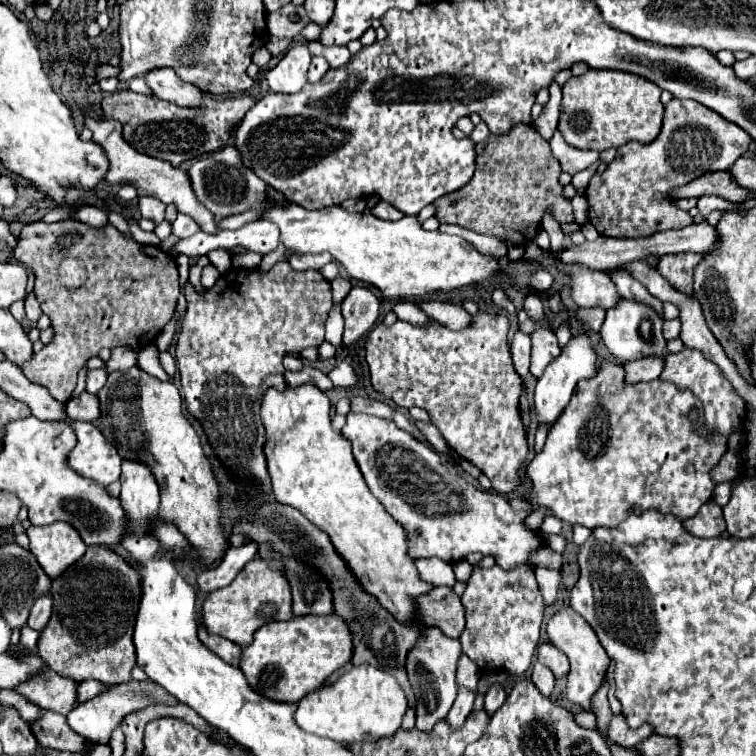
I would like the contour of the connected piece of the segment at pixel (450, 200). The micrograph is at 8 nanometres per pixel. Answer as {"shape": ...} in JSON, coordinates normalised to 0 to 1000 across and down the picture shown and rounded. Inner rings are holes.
{"shape":[[[685,163],[667,179],[648,176],[646,184],[640,184],[638,189],[630,189],[627,234],[611,250],[577,263],[571,271],[577,274],[577,287],[582,290],[582,295],[601,295],[601,298],[616,300],[622,306],[630,306],[635,311],[659,313],[669,321],[698,324],[714,306],[722,279],[728,279],[730,287],[741,296],[761,294],[761,288],[757,287],[757,269],[754,269],[754,263],[749,263],[743,258],[746,247],[738,239],[741,226],[743,226],[741,216],[728,205],[725,187],[704,165]]]}

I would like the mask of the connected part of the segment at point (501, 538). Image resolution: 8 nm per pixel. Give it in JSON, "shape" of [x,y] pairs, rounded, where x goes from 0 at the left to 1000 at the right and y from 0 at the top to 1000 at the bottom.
{"shape":[[[460,546],[458,562],[452,565],[452,575],[466,586],[468,604],[474,607],[474,618],[492,649],[492,655],[508,668],[508,673],[532,692],[537,710],[540,710],[540,734],[548,739],[553,737],[579,737],[590,745],[608,742],[622,731],[638,731],[638,734],[653,734],[656,745],[664,753],[677,753],[685,745],[698,745],[701,729],[712,726],[714,710],[696,700],[693,687],[698,679],[680,676],[672,663],[648,649],[635,649],[632,644],[622,642],[601,615],[590,615],[582,602],[548,581],[540,570],[529,567],[516,554],[503,554],[481,546]]]}

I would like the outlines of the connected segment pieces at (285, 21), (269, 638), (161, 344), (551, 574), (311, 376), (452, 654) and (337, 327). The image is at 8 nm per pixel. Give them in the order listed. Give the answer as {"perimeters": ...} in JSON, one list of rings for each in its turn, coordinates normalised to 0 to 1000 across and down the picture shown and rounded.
{"perimeters":[[[[378,7],[362,17],[354,20],[354,41],[365,49],[392,49],[405,33],[407,33],[407,20],[402,15],[402,9],[392,9],[392,7]]],[[[402,813],[384,821],[362,821],[336,837],[336,848],[320,858],[317,888],[328,906],[352,925],[394,930],[405,917],[421,911],[447,882],[463,874],[466,851],[458,824],[444,813]]],[[[230,422],[214,435],[214,440],[209,443],[209,448],[206,448],[206,454],[209,454],[209,462],[212,464],[220,464],[222,462],[222,456],[225,456],[225,451],[228,451],[228,443],[230,443],[230,438],[233,438],[233,427],[230,427]]],[[[712,750],[709,753],[709,769],[720,784],[720,795],[722,800],[733,798],[735,795],[735,782],[741,776],[741,755],[738,753],[720,753],[720,750]]],[[[402,483],[402,488],[392,491],[392,493],[378,493],[378,507],[384,512],[392,512],[392,509],[399,509],[399,507],[415,507],[418,512],[423,512],[426,517],[434,517],[434,515],[442,515],[439,504],[418,485],[410,485],[410,483]]],[[[563,829],[550,845],[548,856],[537,869],[540,901],[550,917],[550,962],[556,967],[571,967],[571,962],[590,948],[603,925],[603,869],[608,869],[611,856],[606,845],[590,843],[579,829]]],[[[444,401],[431,422],[431,448],[450,459],[452,454],[452,438],[455,438],[455,417],[452,417],[452,409],[450,409],[450,401]]]]}

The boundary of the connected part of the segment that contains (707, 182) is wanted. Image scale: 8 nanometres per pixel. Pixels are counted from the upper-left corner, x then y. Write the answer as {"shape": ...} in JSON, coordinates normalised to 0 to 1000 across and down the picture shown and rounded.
{"shape":[[[939,226],[918,237],[915,242],[907,242],[905,247],[892,247],[886,253],[889,263],[899,261],[929,261],[929,258],[950,258],[963,266],[979,269],[995,261],[995,253],[981,253],[960,226]]]}

